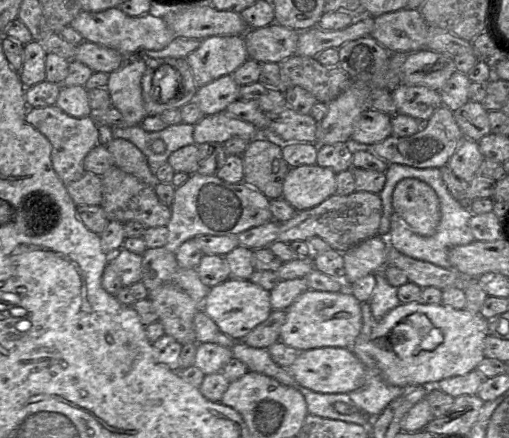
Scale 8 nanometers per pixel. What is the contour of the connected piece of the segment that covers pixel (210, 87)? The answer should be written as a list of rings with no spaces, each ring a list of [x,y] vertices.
[[[225,75],[197,88],[194,100],[204,115],[225,112],[229,104],[239,99],[240,87],[232,75]]]

